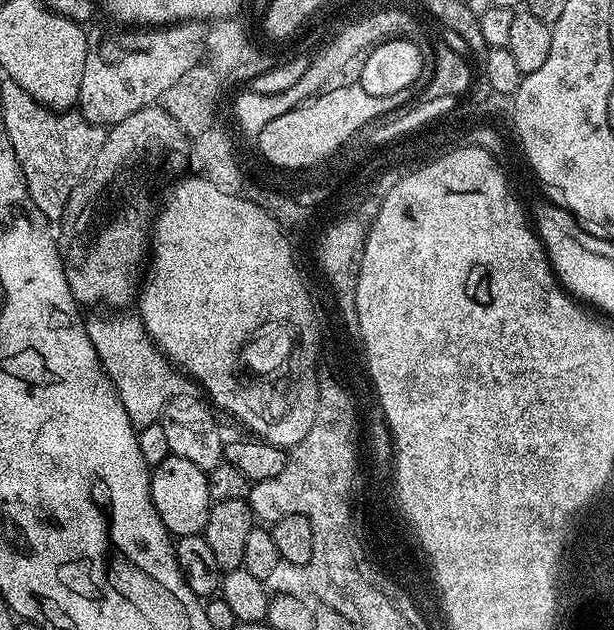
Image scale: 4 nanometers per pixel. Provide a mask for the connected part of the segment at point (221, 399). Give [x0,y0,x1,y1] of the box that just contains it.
[138,177,312,411]

